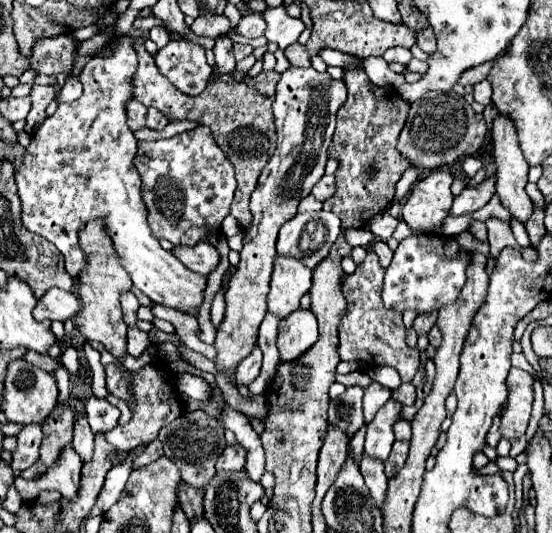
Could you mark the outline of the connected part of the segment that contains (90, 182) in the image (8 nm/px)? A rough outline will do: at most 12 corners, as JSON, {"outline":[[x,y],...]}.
{"outline":[[132,39],[90,59],[16,169],[22,223],[72,277],[102,217],[134,287],[196,315],[206,277],[160,247],[126,125]]}

